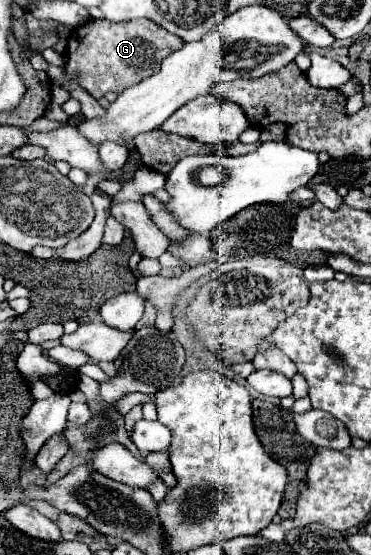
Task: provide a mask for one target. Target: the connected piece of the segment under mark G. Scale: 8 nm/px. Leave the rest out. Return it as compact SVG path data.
M90 20L70 34L64 70L76 74L76 82L94 98L102 98L106 92L122 94L126 88L152 76L152 66L158 66L170 54L170 48L182 46L184 42L178 36L172 36L150 20L130 20L120 24Z

